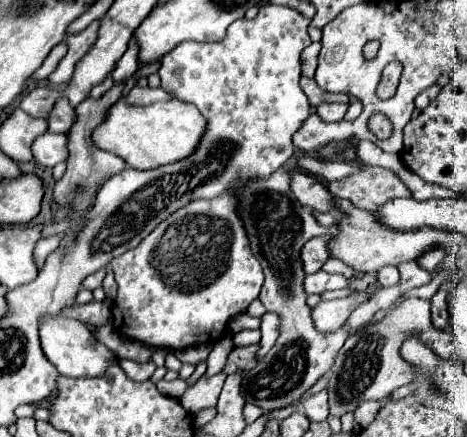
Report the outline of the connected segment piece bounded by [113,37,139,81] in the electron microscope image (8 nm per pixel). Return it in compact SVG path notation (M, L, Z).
M133 37L133 39L129 41L127 51L123 53L123 57L117 61L117 65L115 65L115 69L113 69L113 81L129 79L129 77L137 71L137 67L139 67L139 63L137 63L137 53L139 53L139 47L137 47L137 39Z

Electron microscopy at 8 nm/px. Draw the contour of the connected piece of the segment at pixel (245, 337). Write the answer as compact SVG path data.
M239 331L239 333L235 333L235 335L231 335L231 339L233 339L233 345L235 347L245 347L245 345L253 345L253 343L259 343L259 339L261 339L261 333L259 331Z

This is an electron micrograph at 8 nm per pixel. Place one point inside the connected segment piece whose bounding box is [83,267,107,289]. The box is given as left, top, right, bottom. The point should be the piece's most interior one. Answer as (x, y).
(94, 280)

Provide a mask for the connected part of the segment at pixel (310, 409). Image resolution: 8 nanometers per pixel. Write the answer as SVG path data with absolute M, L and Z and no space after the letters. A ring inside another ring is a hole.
M319 391L315 395L311 395L305 403L303 403L303 409L305 409L305 415L311 419L311 421L323 421L327 419L329 415L329 407L327 407L327 391Z

